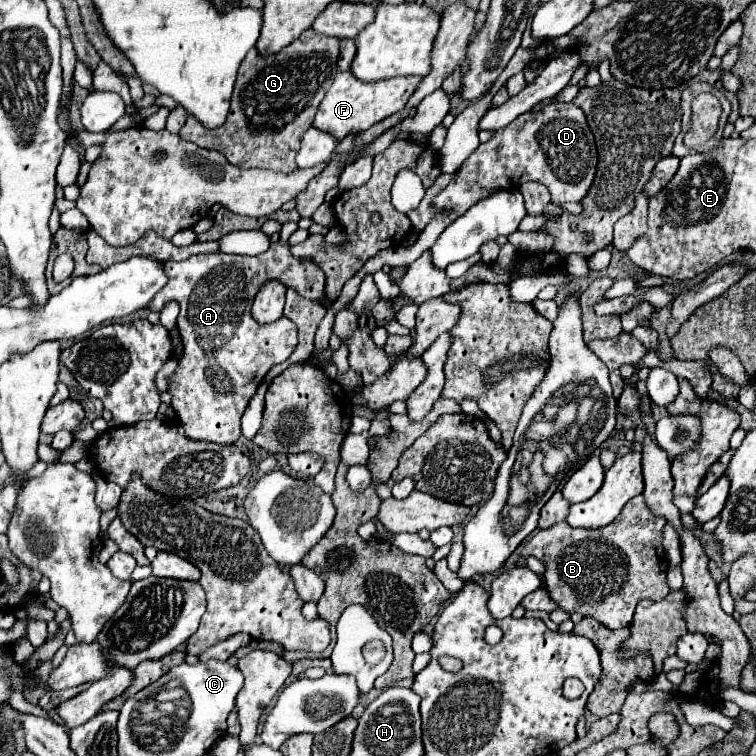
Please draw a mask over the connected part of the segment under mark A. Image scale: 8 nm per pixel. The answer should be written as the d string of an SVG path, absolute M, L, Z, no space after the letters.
M271 243L269 251L257 257L229 255L229 253L207 253L207 255L203 253L203 255L189 257L185 261L169 261L165 263L165 273L169 281L153 297L153 301L149 303L149 309L161 311L169 299L175 299L181 307L181 313L177 317L177 327L181 333L185 355L179 361L175 375L171 377L171 395L173 395L171 405L177 411L179 421L189 439L205 439L205 441L227 443L227 445L235 443L241 435L243 411L249 399L253 397L255 389L263 381L265 373L273 365L283 363L297 345L297 327L287 317L281 317L277 323L271 323L271 325L261 325L253 319L251 305L257 289L267 279L275 277L287 287L293 287L297 293L301 293L307 299L321 299L325 293L325 275L315 263L295 259L289 253L287 243L285 245Z

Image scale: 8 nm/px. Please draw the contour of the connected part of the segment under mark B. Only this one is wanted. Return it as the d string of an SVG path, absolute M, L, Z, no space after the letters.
M637 495L613 523L601 529L575 529L563 521L537 531L525 543L523 555L533 555L545 565L545 587L561 609L579 611L609 629L621 629L631 623L641 599L659 601L669 593L669 561L665 549L661 549L665 523L667 519L653 515L643 495Z

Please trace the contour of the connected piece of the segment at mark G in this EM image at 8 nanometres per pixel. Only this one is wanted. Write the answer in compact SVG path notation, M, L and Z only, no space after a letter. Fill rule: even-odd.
M305 29L299 39L279 53L259 55L253 47L239 67L227 121L221 127L207 129L199 119L189 115L185 127L179 131L181 139L193 141L199 147L217 149L229 163L243 169L261 167L281 173L297 171L295 157L301 137L313 125L313 115L339 71L339 43L341 39L337 37L325 37L317 35L313 29ZM245 105L249 105L249 117Z

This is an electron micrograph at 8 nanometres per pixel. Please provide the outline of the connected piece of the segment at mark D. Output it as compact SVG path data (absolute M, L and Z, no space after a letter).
M549 103L541 111L527 111L521 115L521 119L515 119L509 123L509 127L503 127L501 131L495 131L493 137L487 143L481 143L459 167L457 179L451 181L437 197L435 205L445 209L447 215L435 217L417 237L417 241L411 247L391 247L385 251L379 251L375 257L371 257L363 269L349 279L341 291L340 296L333 302L332 308L327 310L327 315L319 323L319 329L315 333L315 351L311 357L313 365L319 365L317 355L323 353L329 347L331 327L333 327L335 313L343 310L355 297L359 285L365 273L375 273L383 265L399 267L399 265L411 265L425 249L429 249L441 231L457 217L461 217L473 203L479 199L485 199L491 195L491 191L507 191L517 189L525 181L539 181L543 183L551 193L553 205L563 205L568 202L580 202L585 199L585 193L589 193L589 187L593 185L597 171L597 147L593 133L587 125L587 119L579 107L573 103Z

